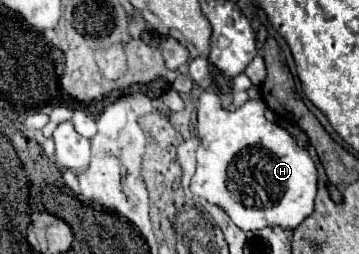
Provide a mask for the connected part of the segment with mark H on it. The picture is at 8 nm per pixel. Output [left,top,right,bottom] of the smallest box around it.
[191,90,317,230]

